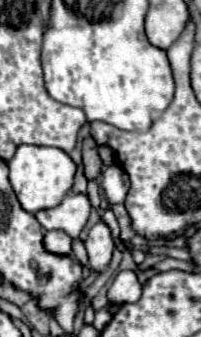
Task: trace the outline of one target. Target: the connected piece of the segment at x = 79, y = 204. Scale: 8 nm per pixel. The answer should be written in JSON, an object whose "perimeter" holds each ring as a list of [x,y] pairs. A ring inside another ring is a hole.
{"perimeter":[[[70,192],[60,206],[38,210],[36,218],[46,230],[64,230],[70,238],[78,238],[80,230],[86,226],[90,216],[90,200],[88,194]]]}

